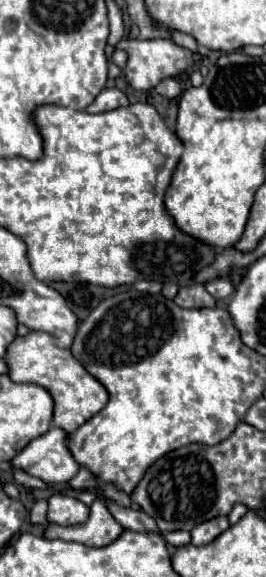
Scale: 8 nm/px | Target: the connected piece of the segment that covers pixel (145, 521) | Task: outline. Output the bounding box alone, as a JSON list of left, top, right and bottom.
[107,501,159,533]

